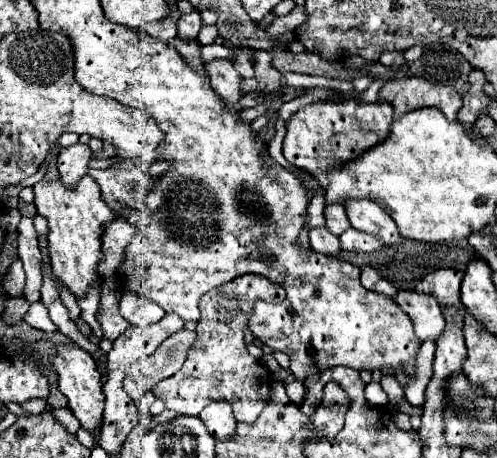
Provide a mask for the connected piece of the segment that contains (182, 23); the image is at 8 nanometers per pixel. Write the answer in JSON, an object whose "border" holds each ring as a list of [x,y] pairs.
{"border":[[[191,11],[187,15],[181,15],[179,17],[179,37],[181,39],[197,39],[199,35],[199,29],[201,29],[201,17],[199,17],[199,11]]]}

